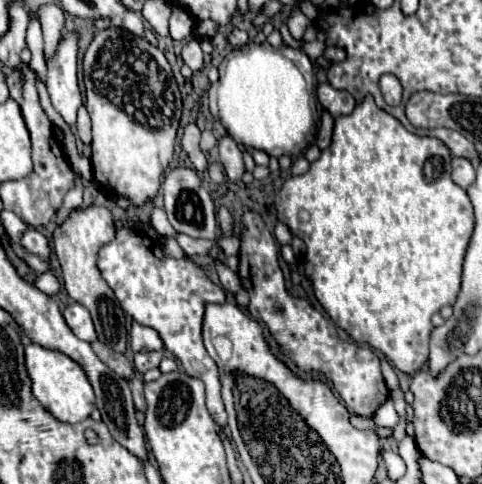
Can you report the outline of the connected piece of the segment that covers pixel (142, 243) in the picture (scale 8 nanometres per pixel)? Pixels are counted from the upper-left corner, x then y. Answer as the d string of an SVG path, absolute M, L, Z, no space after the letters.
M121 227L117 229L117 235L115 239L101 247L99 251L99 271L103 275L103 279L107 281L107 285L113 289L115 297L119 299L123 311L127 311L135 321L143 323L143 325L149 325L153 327L159 337L163 339L163 345L167 351L171 351L181 363L183 363L183 369L191 375L191 377L197 377L205 383L205 391L207 391L207 409L211 411L211 415L219 421L221 427L225 427L225 407L223 407L223 401L221 401L221 383L219 383L219 373L217 373L217 365L215 361L209 357L209 353L205 351L203 347L203 339L201 339L201 317L203 317L203 307L205 303L225 303L227 301L227 295L221 287L217 287L215 283L211 283L207 279L207 275L195 265L191 263L189 259L171 259L163 253L161 249L161 243L159 241L153 241L151 237L147 237L145 233L141 231L135 231L135 229L127 229L127 227Z

